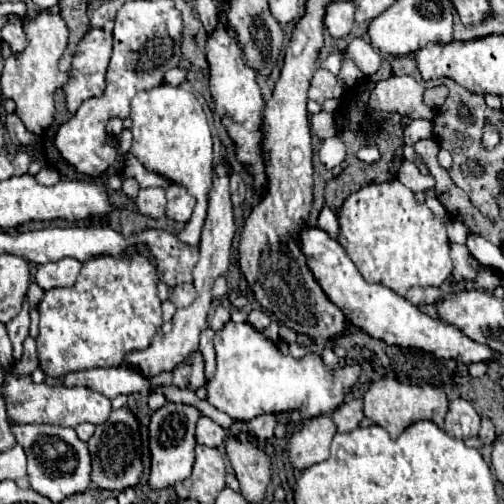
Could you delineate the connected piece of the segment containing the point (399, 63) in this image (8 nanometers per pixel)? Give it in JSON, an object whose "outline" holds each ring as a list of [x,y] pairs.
{"outline":[[[412,56],[390,58],[390,64],[392,64],[394,74],[410,74],[410,76],[414,76],[416,80],[422,80],[422,78],[420,78],[420,72],[418,72],[418,66],[416,66],[416,60],[414,60]]]}

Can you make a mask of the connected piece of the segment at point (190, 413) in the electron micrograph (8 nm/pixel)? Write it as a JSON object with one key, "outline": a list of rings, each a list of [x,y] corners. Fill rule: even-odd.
{"outline":[[[168,402],[166,406],[162,406],[150,416],[150,426],[148,426],[150,430],[150,476],[148,476],[150,488],[156,488],[156,490],[168,488],[190,476],[192,466],[194,466],[194,446],[196,446],[194,428],[196,428],[198,418],[200,418],[200,412],[194,406],[176,404],[176,402]]]}

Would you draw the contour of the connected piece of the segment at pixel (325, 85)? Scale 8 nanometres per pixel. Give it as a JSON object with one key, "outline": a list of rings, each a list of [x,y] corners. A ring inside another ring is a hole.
{"outline":[[[318,70],[312,78],[312,86],[310,86],[310,100],[316,100],[318,104],[322,104],[328,98],[340,98],[342,96],[342,88],[336,84],[336,76],[332,76],[330,70]]]}

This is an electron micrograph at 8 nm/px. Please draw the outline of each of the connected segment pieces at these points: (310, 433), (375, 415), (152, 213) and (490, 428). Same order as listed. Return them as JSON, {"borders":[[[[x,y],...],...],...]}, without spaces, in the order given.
{"borders":[[[[316,416],[304,420],[288,440],[288,460],[296,470],[310,468],[330,456],[328,446],[336,434],[336,426],[330,416]]],[[[382,378],[378,382],[372,382],[368,392],[364,394],[364,416],[370,418],[374,424],[382,426],[390,438],[398,438],[410,422],[418,420],[430,420],[438,428],[444,426],[444,416],[448,410],[448,398],[442,388],[436,386],[412,386],[402,384],[396,378]]],[[[142,188],[136,198],[136,208],[142,216],[162,218],[166,210],[166,192],[164,188]]],[[[482,418],[482,428],[480,428],[480,434],[478,434],[480,442],[482,444],[492,444],[496,440],[496,434],[494,434],[494,424],[490,418]]]]}

